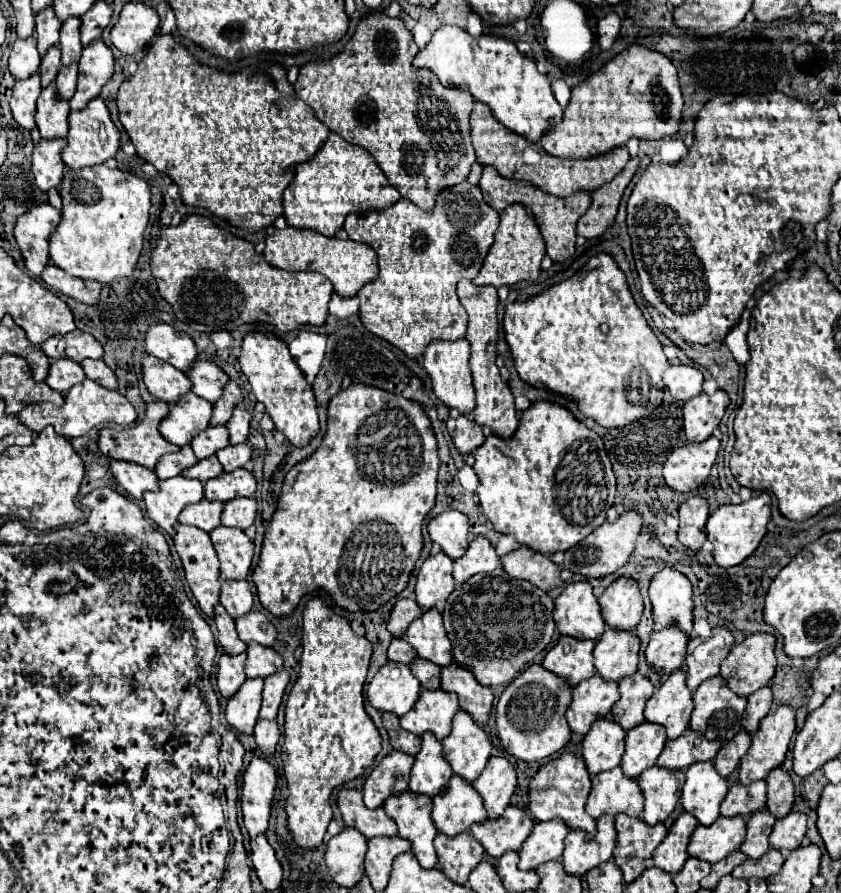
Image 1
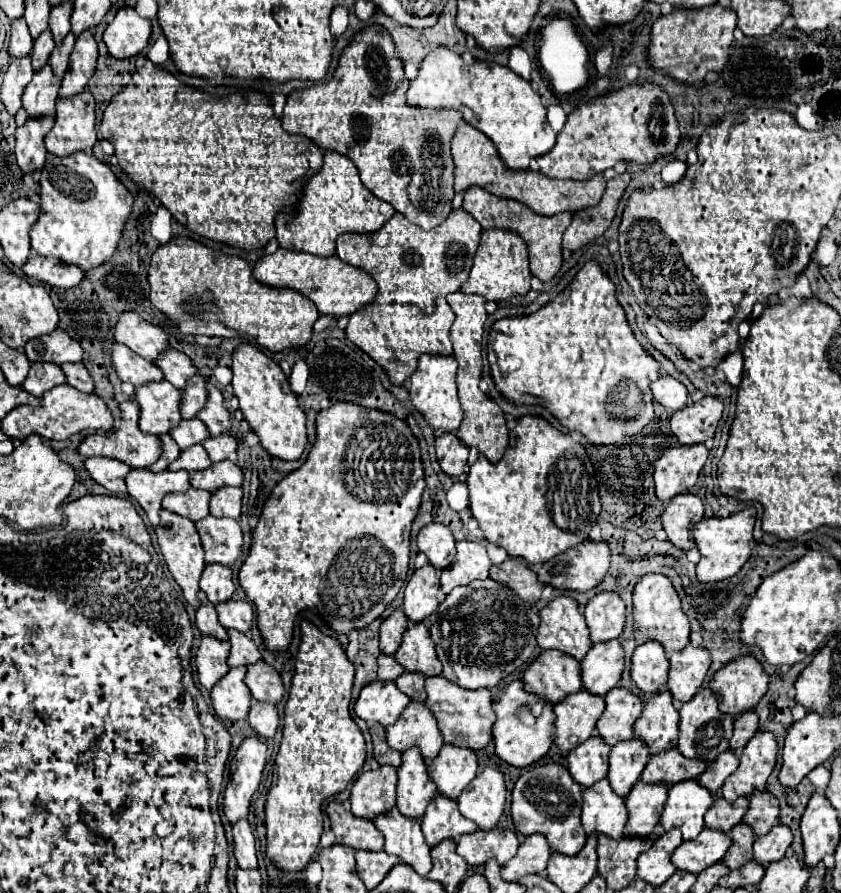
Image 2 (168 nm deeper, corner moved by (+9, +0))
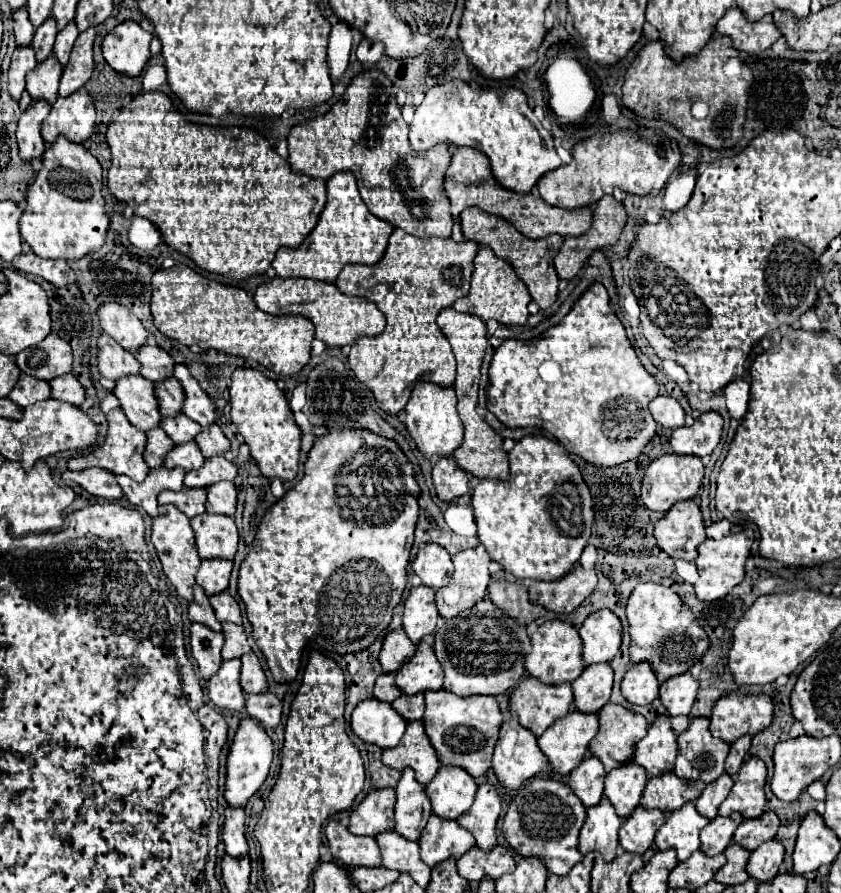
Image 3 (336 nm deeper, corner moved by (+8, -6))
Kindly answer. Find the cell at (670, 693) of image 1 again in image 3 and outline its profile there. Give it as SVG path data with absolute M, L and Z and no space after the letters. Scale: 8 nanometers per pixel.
M658 716L648 728L648 734L636 744L634 762L646 770L648 778L662 776L674 770L676 734L670 728L668 716Z

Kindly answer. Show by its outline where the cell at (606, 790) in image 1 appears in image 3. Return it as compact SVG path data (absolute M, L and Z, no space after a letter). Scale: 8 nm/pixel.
M602 798L598 806L588 810L586 822L580 830L578 850L582 854L598 852L606 862L612 862L618 852L618 828L622 820L616 816L612 804Z

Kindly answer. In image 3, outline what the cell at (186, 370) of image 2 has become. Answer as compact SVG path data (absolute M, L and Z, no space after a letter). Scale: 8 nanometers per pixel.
M144 344L142 348L138 348L136 358L138 358L140 366L142 366L140 368L140 374L144 378L152 380L152 382L164 380L166 376L172 376L172 372L174 372L174 360L160 346Z

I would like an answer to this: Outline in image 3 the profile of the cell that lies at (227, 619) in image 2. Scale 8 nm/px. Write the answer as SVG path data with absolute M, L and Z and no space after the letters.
M220 592L214 594L210 598L210 604L216 612L216 618L220 622L234 622L234 624L242 624L242 614L240 614L240 606L238 602L228 594L228 592Z

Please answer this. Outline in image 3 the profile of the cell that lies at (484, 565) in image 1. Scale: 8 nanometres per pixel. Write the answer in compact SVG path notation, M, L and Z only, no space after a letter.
M462 550L452 556L454 574L450 584L436 592L438 614L444 618L454 618L470 608L474 608L486 596L486 586L490 582L490 556L478 554L476 550Z

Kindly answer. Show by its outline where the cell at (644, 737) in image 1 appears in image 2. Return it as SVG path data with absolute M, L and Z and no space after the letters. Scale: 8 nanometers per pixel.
M631 738L629 742L617 742L611 748L607 778L619 796L627 796L631 792L647 760L649 750L645 750L645 742L641 742L641 738Z

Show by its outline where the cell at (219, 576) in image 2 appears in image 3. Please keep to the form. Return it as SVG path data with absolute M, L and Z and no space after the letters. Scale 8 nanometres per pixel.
M202 560L196 572L196 582L206 590L208 596L224 592L228 588L232 560Z

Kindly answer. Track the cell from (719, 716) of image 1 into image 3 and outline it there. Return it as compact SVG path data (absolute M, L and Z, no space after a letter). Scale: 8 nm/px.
M694 718L678 736L678 758L674 774L682 780L714 782L724 774L728 744L710 734L708 718Z

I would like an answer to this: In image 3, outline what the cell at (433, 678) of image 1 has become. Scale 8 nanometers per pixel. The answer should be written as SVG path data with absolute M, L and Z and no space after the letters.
M414 694L414 696L400 696L392 702L392 708L406 720L422 720L424 716L424 696L422 694Z

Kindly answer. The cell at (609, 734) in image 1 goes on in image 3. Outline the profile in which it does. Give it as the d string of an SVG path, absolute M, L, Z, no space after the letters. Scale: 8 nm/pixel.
M588 756L580 762L578 768L570 772L570 788L572 792L582 800L586 808L596 806L602 800L604 790L604 778L606 772L602 768L602 762L594 756Z

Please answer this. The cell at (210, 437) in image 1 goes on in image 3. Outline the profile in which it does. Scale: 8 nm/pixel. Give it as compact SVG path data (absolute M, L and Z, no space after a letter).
M176 416L176 418L162 418L160 428L172 438L174 444L182 444L188 440L194 440L194 436L202 430L200 424L194 424L188 416Z

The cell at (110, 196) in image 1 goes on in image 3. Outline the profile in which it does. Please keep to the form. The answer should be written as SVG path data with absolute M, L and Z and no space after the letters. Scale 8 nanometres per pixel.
M58 136L54 144L46 148L42 154L42 170L36 174L34 182L28 186L26 192L26 208L20 216L20 234L22 240L30 244L32 252L40 258L64 258L64 260L76 260L86 256L92 250L102 248L106 230L108 230L110 218L104 212L104 200L102 200L102 168L96 156L90 154L90 150L84 144L74 144L72 140L66 140L66 136Z

